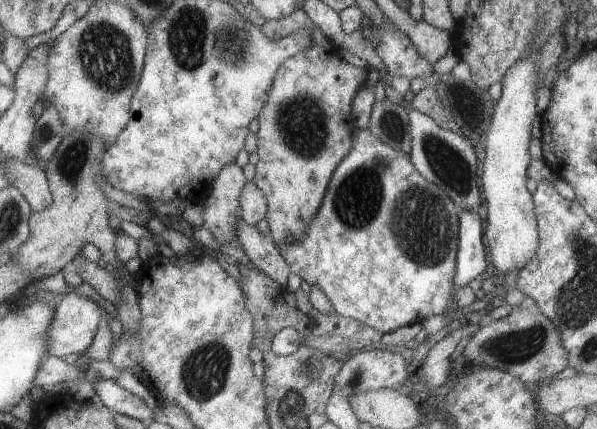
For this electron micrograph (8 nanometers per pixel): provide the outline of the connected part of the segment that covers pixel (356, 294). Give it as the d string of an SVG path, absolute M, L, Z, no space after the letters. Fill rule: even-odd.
M355 129L354 136L351 137L351 148L349 153L341 159L341 163L335 167L335 171L331 173L329 178L328 187L325 187L325 195L321 199L321 205L319 205L319 211L317 215L313 217L313 221L309 223L309 227L305 229L305 233L299 237L297 243L287 243L287 245L281 245L280 255L285 259L289 270L293 273L297 273L301 278L313 280L313 283L321 289L331 308L338 315L349 317L356 320L358 323L375 329L378 333L388 334L403 326L409 326L411 324L420 324L427 317L440 315L447 309L445 305L451 301L453 297L453 287L451 287L451 279L456 267L456 253L458 249L458 225L459 225L459 209L453 205L449 200L449 197L440 191L425 179L421 178L421 175L417 174L417 171L413 168L408 155L397 153L392 149L389 149L387 145L377 137L374 137L369 133L368 129ZM393 225L399 227L399 231L403 231L407 235L407 245L405 249L399 245L397 237L395 237L395 231L393 231Z

